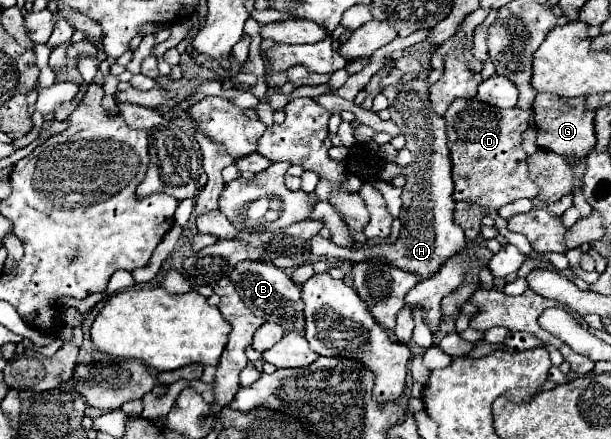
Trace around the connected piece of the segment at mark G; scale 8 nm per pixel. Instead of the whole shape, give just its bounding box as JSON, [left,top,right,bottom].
[534,93,594,161]

